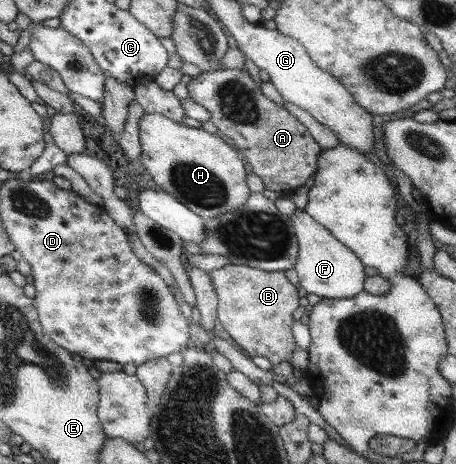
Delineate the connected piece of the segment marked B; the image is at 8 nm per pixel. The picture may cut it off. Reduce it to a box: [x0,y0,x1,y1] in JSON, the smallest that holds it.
[208,264,298,366]

